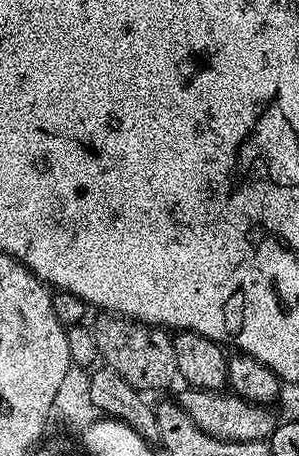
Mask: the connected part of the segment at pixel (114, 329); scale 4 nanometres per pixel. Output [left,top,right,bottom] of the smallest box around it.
[93,313,179,390]

